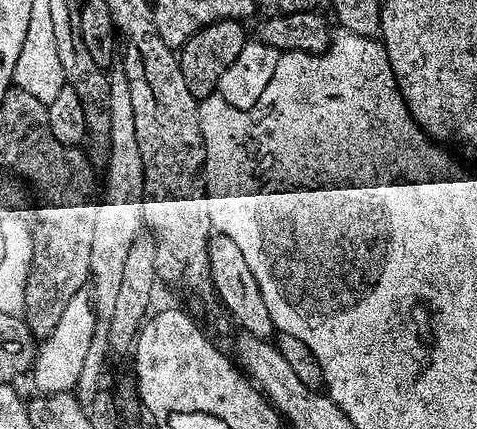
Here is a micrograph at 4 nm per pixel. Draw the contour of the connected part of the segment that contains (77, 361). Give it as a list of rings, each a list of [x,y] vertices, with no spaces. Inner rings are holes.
[[[83,290],[77,292],[68,302],[68,307],[64,310],[60,322],[56,322],[56,330],[41,341],[42,349],[37,349],[36,355],[32,361],[32,372],[34,368],[34,384],[38,387],[37,391],[42,394],[51,392],[68,392],[75,389],[77,379],[80,378],[80,368],[83,365],[84,356],[92,349],[94,343],[94,320],[96,321],[96,309],[92,303],[92,296],[89,291]]]

